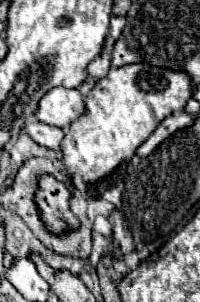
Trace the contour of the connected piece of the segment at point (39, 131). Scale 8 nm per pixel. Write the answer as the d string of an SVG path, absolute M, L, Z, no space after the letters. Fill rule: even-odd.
M34 121L34 123L26 123L24 125L24 131L42 147L48 147L48 149L60 149L60 141L64 139L64 131L58 129L58 127L52 127L52 125L46 125L46 123L40 123L40 121Z

